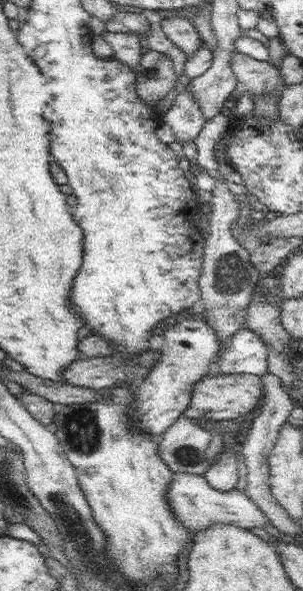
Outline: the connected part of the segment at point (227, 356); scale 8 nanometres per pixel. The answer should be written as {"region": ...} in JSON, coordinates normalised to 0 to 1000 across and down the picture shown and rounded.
{"region":[[[802,553],[772,563],[723,601],[726,633],[832,633],[868,636],[881,631],[884,594],[851,565]]]}

